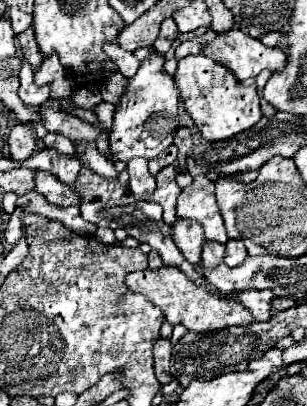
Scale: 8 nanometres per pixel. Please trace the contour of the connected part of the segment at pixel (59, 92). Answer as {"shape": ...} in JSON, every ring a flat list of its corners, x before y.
{"shape":[[49,56,43,60,41,68,35,72,35,84,51,86,49,100,69,98,75,88,73,78,69,78,69,72,65,72,65,68,61,68,61,62,57,60,57,56]]}

